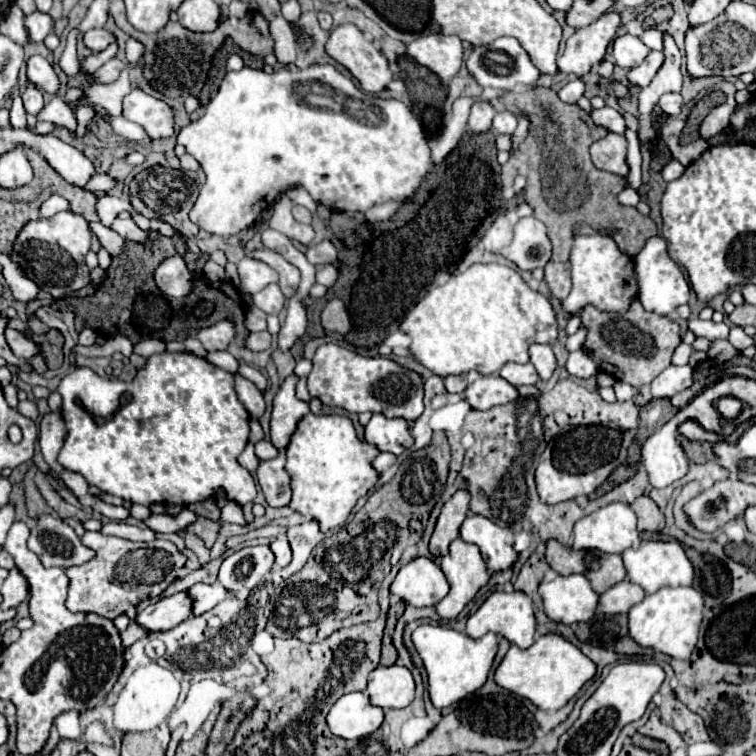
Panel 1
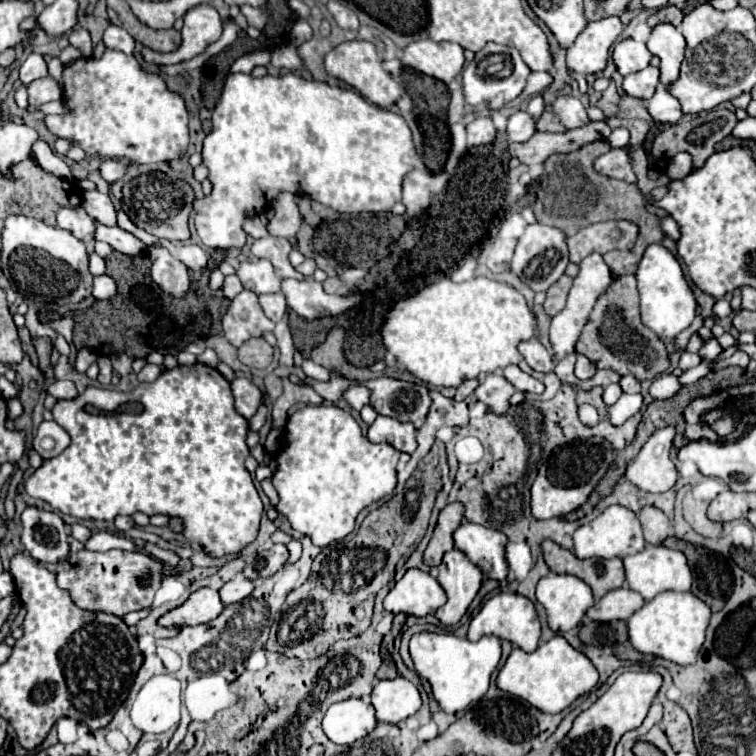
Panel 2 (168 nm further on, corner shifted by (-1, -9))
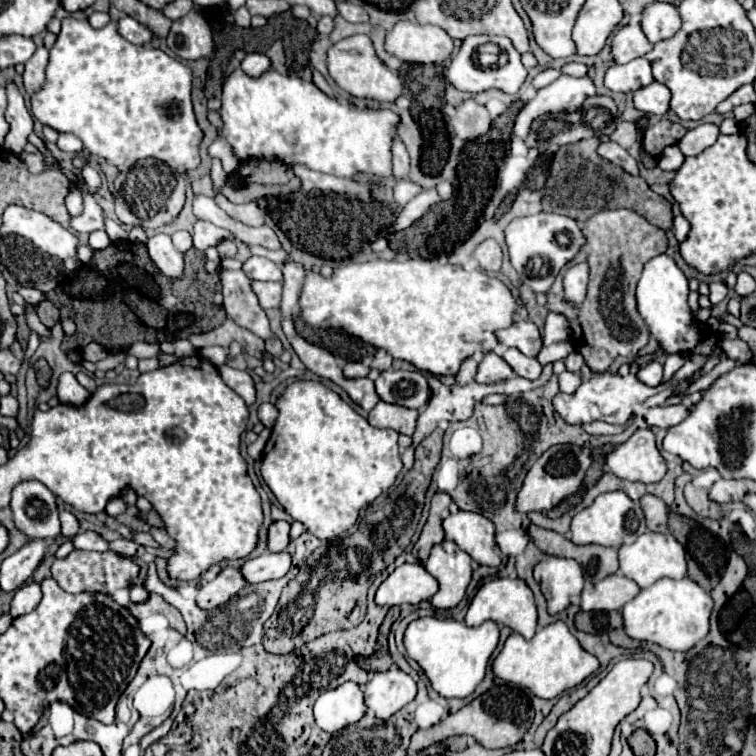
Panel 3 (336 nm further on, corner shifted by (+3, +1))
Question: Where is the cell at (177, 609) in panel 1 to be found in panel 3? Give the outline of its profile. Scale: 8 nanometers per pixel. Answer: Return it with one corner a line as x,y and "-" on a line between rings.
224,568
212,582
204,584
198,592
196,604
202,610
218,608
220,604
228,602
232,596
236,596
244,588
242,576
238,576
238,568

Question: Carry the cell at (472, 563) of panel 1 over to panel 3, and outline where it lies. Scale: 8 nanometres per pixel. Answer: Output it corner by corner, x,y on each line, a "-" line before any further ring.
446,538
432,548
426,570
440,582
440,590
430,600
432,606
442,610
458,606
472,578
472,558

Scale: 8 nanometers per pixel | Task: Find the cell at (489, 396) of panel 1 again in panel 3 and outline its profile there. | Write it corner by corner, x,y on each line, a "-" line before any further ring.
494,352
484,354
484,360
478,364
478,374
476,374
476,382
480,384
494,384
500,380
508,380
514,378
512,368

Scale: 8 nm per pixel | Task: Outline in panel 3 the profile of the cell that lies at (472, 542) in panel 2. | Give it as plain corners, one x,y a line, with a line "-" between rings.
458,510
444,520
444,532
478,564
500,566
500,554
496,552
496,528
492,520
476,512

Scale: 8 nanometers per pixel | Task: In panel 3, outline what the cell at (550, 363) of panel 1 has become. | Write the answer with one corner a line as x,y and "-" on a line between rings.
520,320
520,322
514,322
510,328
498,330
498,340
504,346
518,348
522,354
526,354
530,358
536,358
538,352
540,352
540,348
542,348
540,332
528,320

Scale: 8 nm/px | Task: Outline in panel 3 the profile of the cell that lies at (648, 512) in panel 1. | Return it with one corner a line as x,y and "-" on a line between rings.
642,496
640,506
646,516
646,526
650,532
666,532
666,522
668,522
668,506
656,498
656,496

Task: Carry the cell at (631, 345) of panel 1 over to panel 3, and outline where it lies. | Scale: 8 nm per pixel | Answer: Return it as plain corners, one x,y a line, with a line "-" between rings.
600,210
594,216
590,216
582,224
582,236
584,246
580,252
568,262
568,268
588,260
590,264
590,284
588,284
588,300
584,300
582,306
568,306
562,298
562,276
564,268
556,276
556,282
546,292
546,308
564,312
574,330
576,344
572,344
586,360
586,364
594,372
604,372
618,356
634,358
646,344
650,330
644,322
644,318
636,310
636,298
634,290
638,284
638,278
642,274
642,268
646,260
662,254
668,248
668,240
664,230
652,226
646,218
636,214
634,210

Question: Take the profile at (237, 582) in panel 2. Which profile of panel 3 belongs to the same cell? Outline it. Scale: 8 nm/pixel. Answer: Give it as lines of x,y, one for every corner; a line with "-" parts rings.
286,552
280,554
262,554
252,560
244,560
240,566
240,574
246,580
246,584
252,582
264,582
264,580
276,580
282,578
290,570
290,556

